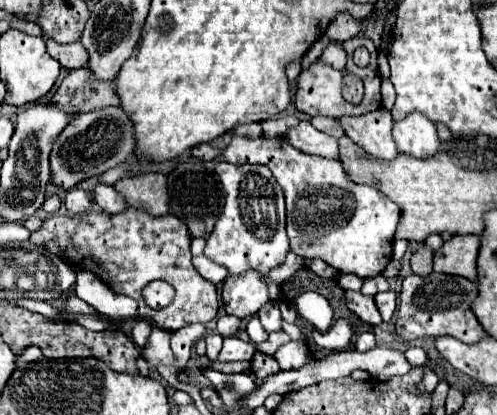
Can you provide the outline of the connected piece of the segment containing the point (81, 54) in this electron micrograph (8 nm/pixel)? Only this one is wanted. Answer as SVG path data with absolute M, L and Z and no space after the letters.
M46 39L46 47L48 47L48 53L66 69L66 71L72 71L72 69L80 69L80 67L86 67L88 65L88 51L84 49L84 45L80 41L76 43L56 43L52 39Z

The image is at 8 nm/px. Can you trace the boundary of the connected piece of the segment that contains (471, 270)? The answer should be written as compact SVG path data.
M456 235L442 245L442 249L434 255L434 271L460 275L466 279L478 279L478 251L480 251L480 235Z

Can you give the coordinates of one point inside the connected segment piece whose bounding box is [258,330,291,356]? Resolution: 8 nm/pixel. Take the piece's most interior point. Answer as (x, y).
(275, 340)

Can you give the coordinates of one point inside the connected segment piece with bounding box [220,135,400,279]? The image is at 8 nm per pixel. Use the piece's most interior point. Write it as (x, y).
(351, 226)

